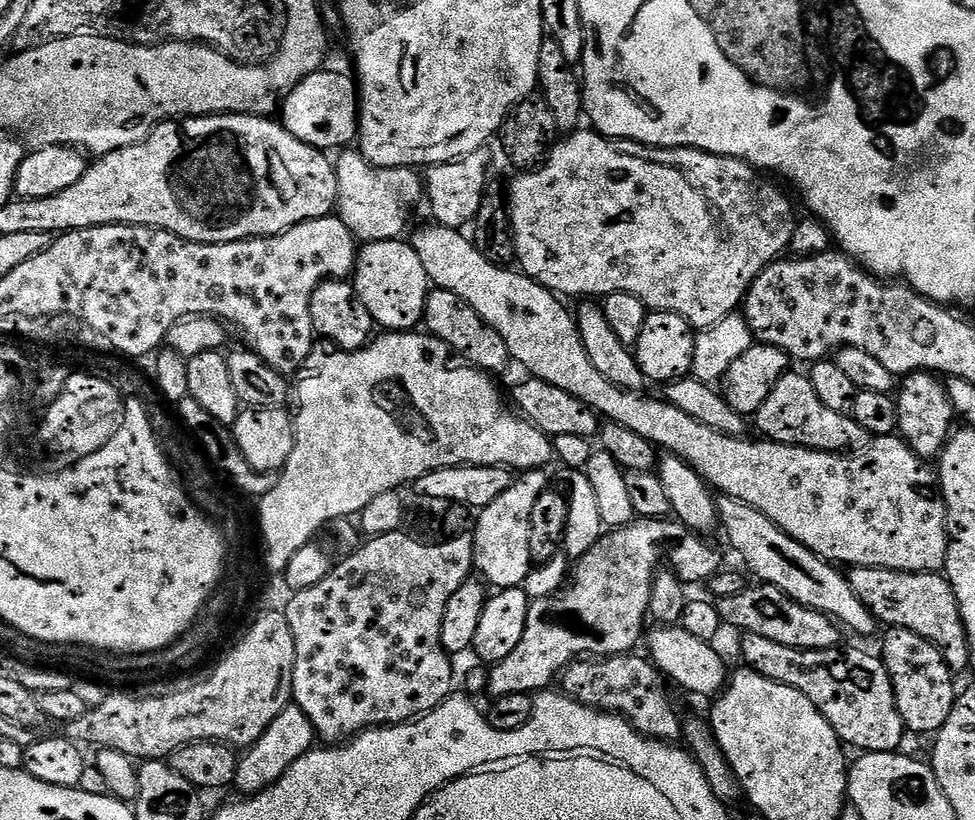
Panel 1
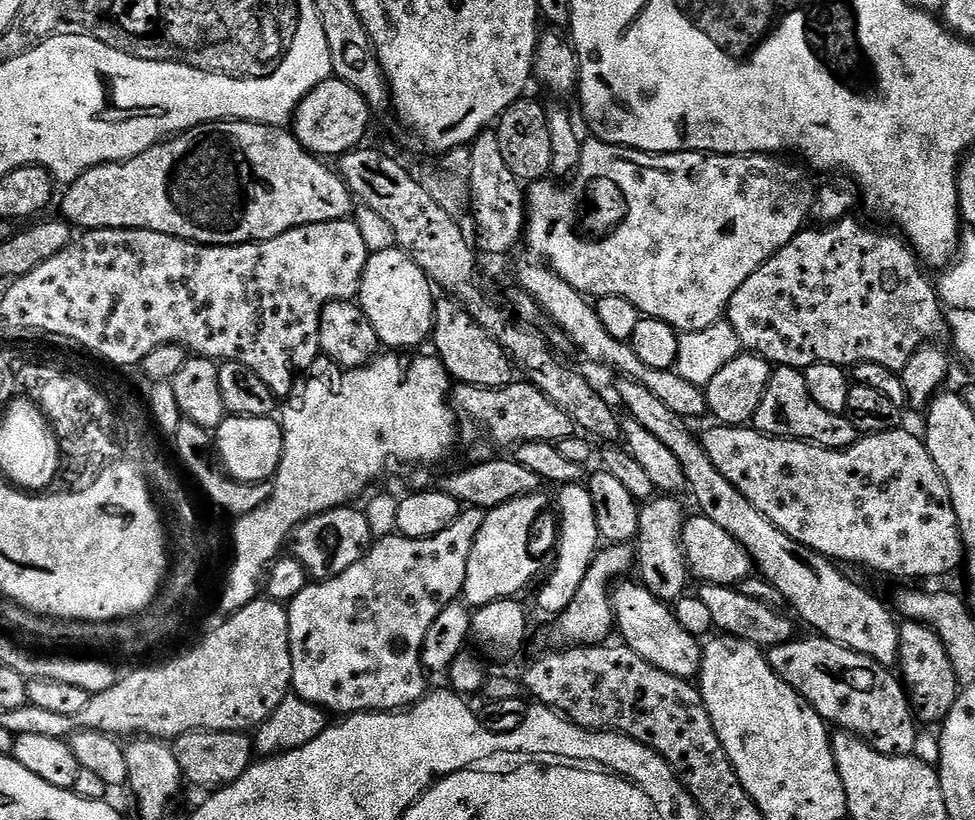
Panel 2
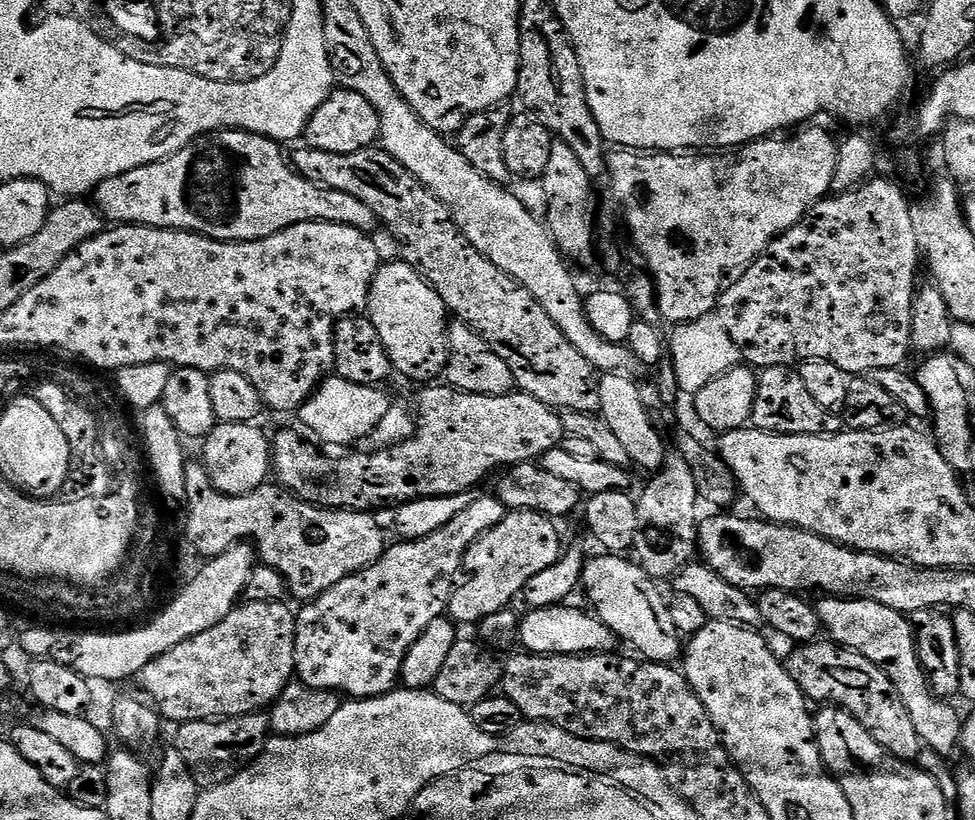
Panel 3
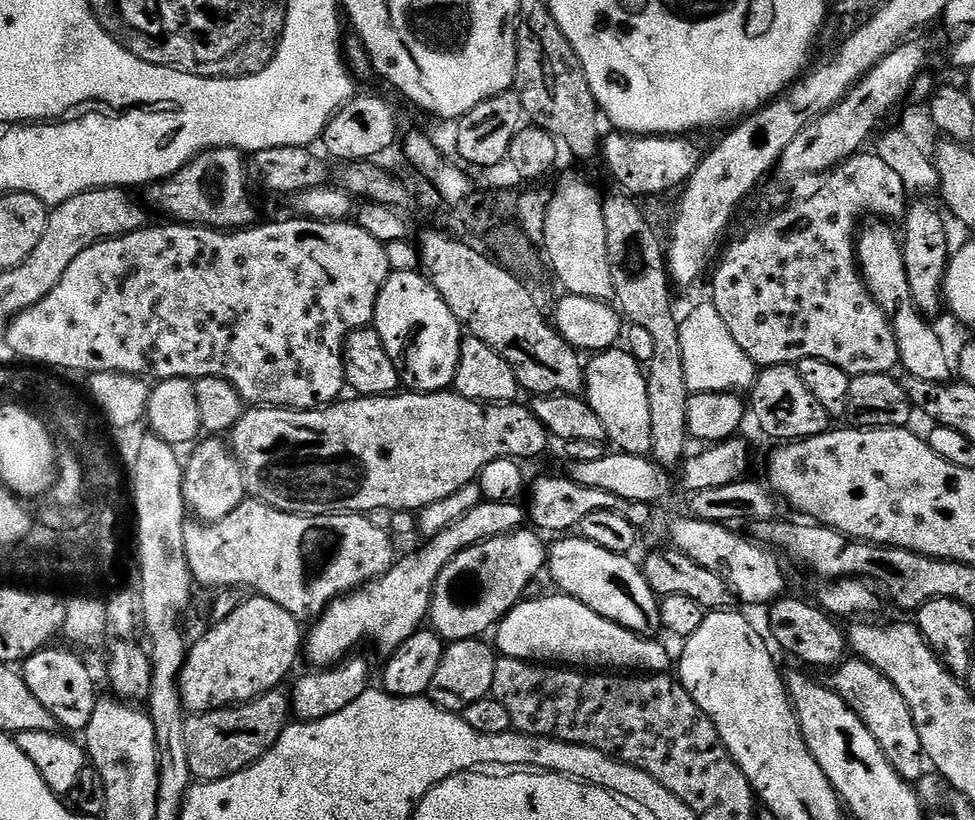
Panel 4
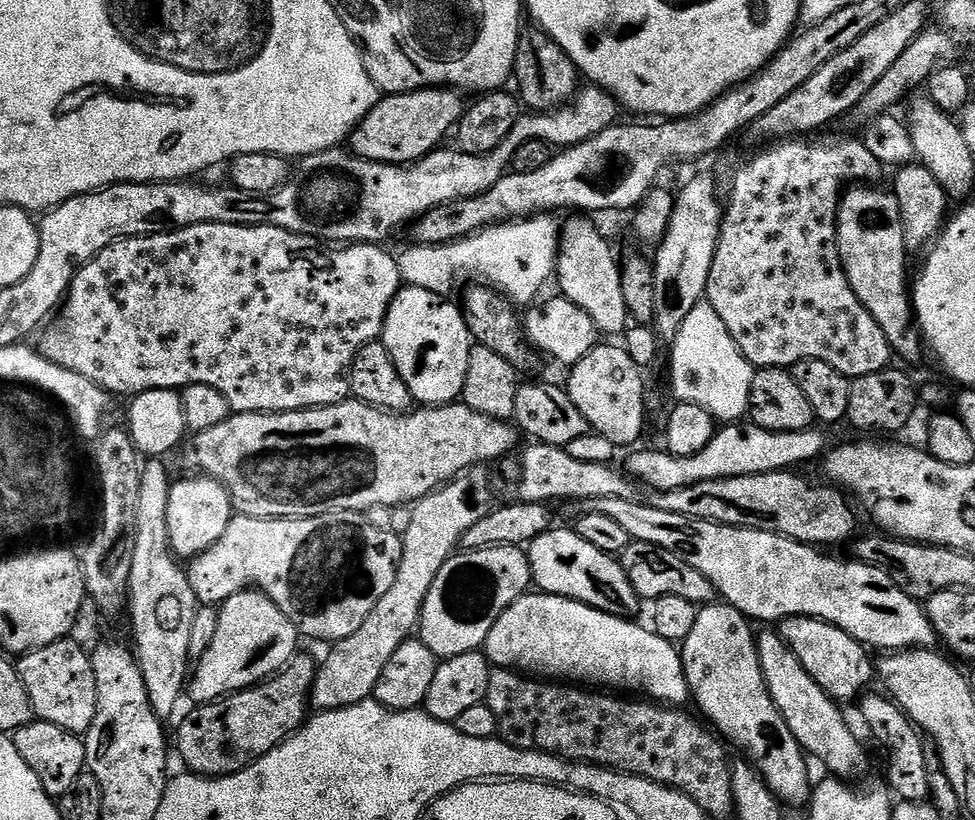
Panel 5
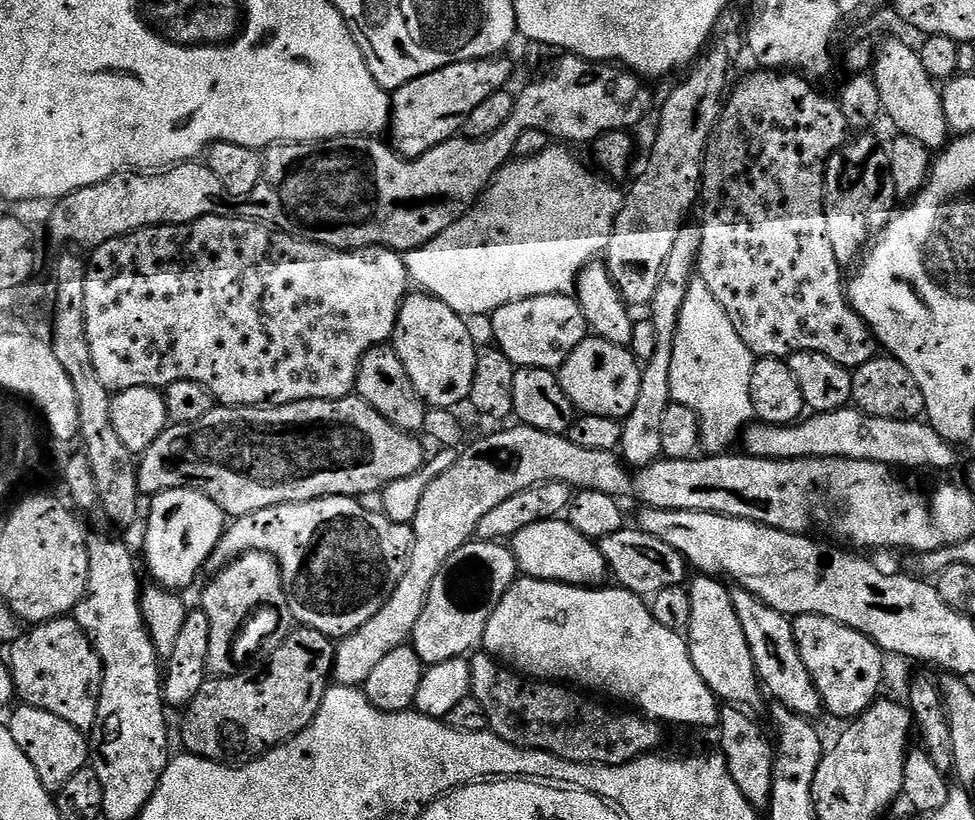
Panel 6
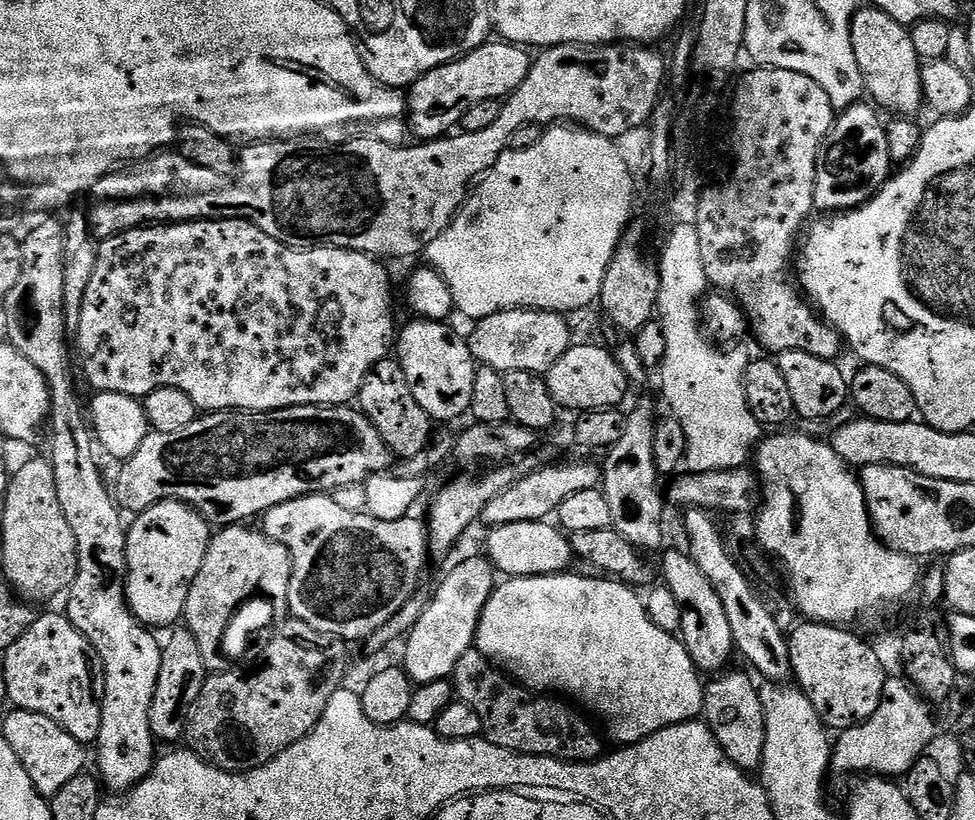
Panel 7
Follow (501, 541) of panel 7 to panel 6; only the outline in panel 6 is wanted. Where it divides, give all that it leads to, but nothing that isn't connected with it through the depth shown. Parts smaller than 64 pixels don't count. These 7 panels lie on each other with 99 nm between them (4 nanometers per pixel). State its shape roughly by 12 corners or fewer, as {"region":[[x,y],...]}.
{"region":[[567,519],[534,522],[510,547],[525,577],[600,586],[599,547]]}

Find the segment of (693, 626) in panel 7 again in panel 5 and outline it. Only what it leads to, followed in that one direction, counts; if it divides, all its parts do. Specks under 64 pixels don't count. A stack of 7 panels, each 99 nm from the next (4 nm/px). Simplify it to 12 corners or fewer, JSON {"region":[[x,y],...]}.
{"region":[[700,608],[682,642],[691,695],[781,801],[809,761],[768,693],[749,617]]}

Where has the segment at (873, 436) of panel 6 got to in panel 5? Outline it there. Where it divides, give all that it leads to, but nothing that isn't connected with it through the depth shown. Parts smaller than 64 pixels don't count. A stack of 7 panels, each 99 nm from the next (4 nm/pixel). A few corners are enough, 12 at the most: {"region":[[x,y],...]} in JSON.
{"region":[[728,422],[698,454],[636,452],[628,468],[668,490],[800,466],[816,426]]}

